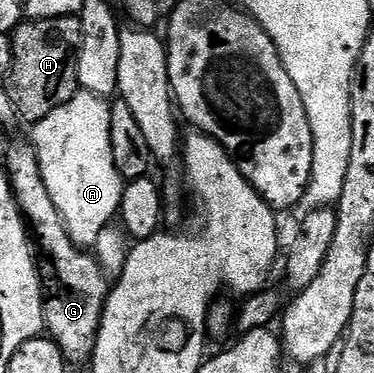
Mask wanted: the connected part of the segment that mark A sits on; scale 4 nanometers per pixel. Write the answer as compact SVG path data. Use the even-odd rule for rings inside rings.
M83 90L77 91L70 102L58 106L46 118L31 125L30 143L36 150L42 182L56 213L64 219L68 236L81 250L91 249L98 242L104 228L117 219L126 181L114 166L110 146L110 114L107 99Z

